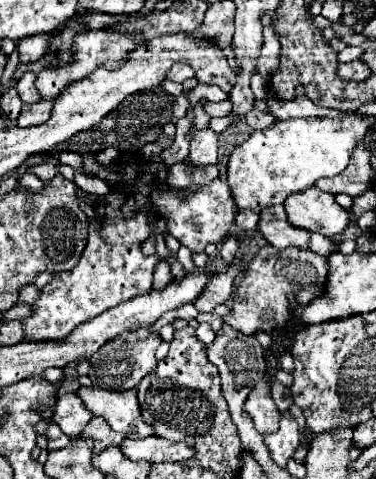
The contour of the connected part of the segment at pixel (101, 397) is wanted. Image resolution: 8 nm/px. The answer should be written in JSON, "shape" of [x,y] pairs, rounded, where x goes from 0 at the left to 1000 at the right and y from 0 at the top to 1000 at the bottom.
{"shape":[[[213,808],[207,829],[250,871],[277,871],[303,900],[335,904],[346,916],[378,916],[410,904],[378,879],[362,812],[282,816],[266,808]]]}

